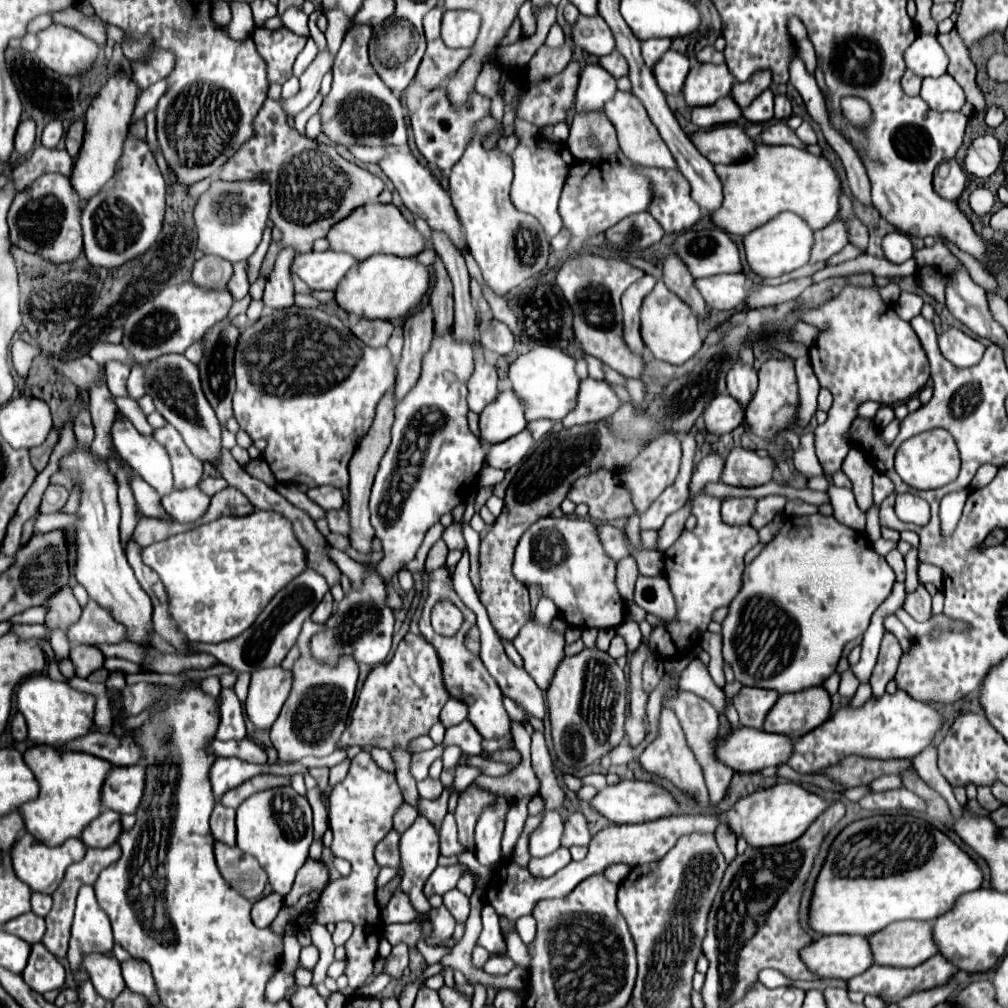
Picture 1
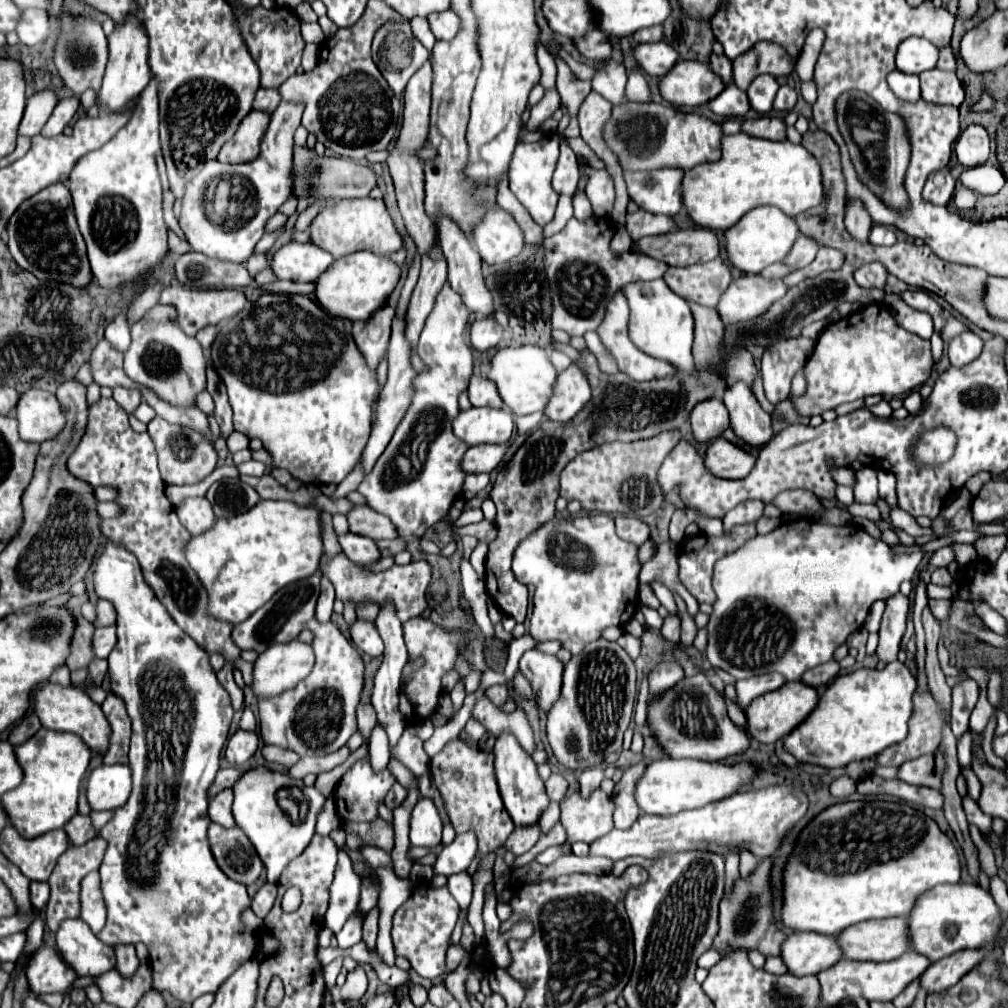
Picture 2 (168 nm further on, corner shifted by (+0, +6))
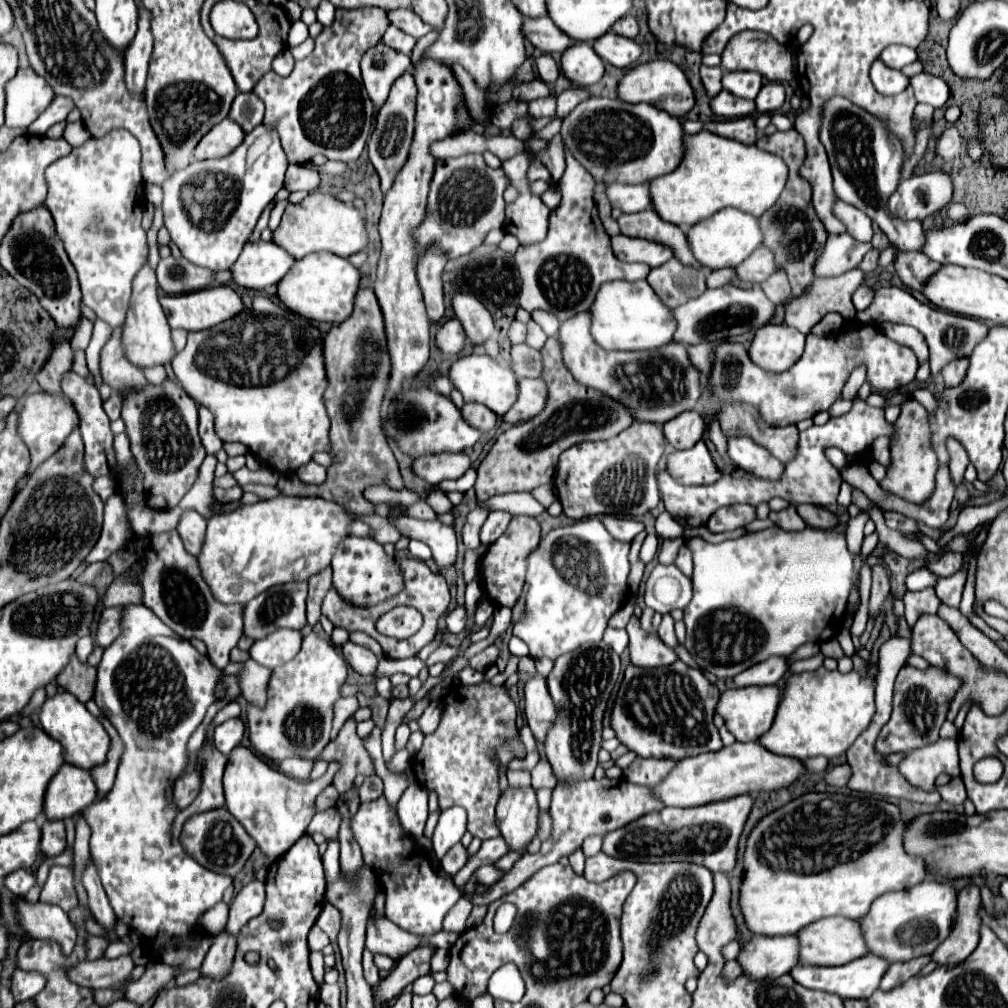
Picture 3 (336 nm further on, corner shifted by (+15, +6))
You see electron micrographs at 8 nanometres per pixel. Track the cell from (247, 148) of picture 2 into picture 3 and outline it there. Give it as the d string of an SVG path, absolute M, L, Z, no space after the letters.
M230 118L220 122L220 126L214 126L196 146L194 156L198 160L206 158L222 158L224 154L230 154L230 150L236 150L240 142L244 140L244 130Z

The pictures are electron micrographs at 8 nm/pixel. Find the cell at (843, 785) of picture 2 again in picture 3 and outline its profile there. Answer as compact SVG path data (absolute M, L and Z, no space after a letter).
M840 764L840 766L834 766L834 768L830 768L830 770L826 772L824 782L826 782L828 786L842 788L842 786L846 786L848 778L850 778L850 766L848 766L848 764Z

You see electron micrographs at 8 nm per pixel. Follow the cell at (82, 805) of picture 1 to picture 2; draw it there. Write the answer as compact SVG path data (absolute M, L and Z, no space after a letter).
M41 728L33 738L15 748L15 758L23 768L23 782L19 788L1 796L15 830L23 838L37 838L47 830L63 828L77 814L79 784L93 758L91 750L75 734Z

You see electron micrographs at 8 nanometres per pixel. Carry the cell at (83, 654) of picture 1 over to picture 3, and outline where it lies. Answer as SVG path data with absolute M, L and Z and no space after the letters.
M122 606L106 608L102 612L102 616L98 620L96 636L94 636L94 646L108 648L112 644L112 640L116 640L116 636L120 634L120 610L122 610Z

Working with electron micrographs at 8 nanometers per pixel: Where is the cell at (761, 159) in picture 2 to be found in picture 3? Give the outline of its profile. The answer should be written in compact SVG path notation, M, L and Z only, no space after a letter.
M706 130L688 136L686 146L688 152L682 164L674 172L650 182L652 206L662 220L690 228L694 222L702 222L726 206L760 216L778 202L788 180L788 166L780 156Z

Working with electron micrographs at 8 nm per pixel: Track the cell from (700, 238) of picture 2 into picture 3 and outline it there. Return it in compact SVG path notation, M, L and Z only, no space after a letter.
M624 234L612 238L612 250L614 256L622 262L644 262L652 268L674 258L674 252L664 244L642 238L630 238Z

